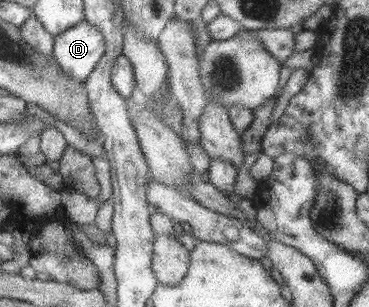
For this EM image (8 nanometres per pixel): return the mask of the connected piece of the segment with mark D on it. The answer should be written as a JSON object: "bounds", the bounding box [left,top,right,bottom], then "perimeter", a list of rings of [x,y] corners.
{"bounds":[55,19,106,84],"perimeter":[[[86,19],[59,34],[55,41],[55,60],[66,75],[84,84],[106,53],[103,32]]]}

